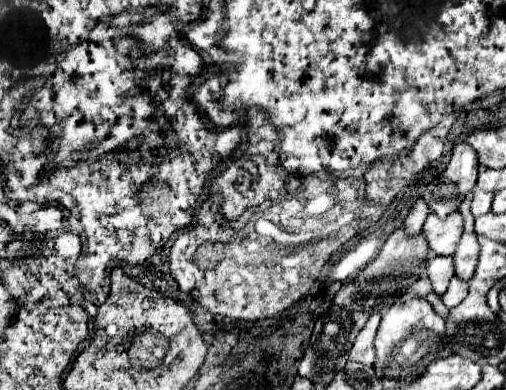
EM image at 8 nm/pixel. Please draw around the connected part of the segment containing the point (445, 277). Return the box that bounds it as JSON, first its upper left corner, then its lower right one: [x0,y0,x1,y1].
[428,257,454,295]

